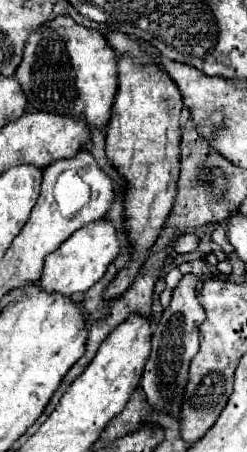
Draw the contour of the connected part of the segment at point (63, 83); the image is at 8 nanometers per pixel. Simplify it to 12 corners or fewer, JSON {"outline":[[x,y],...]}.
{"outline":[[56,16],[16,76],[34,110],[104,128],[116,92],[106,36]]}

